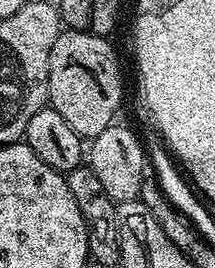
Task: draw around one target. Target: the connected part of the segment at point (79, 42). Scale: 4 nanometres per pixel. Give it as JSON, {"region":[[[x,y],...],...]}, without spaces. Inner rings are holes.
{"region":[[[65,29],[57,36],[55,45],[51,45],[48,106],[56,109],[59,117],[85,141],[91,141],[103,133],[103,129],[114,126],[116,119],[113,118],[121,107],[121,63],[107,40],[105,35],[95,35],[92,31]]]}

